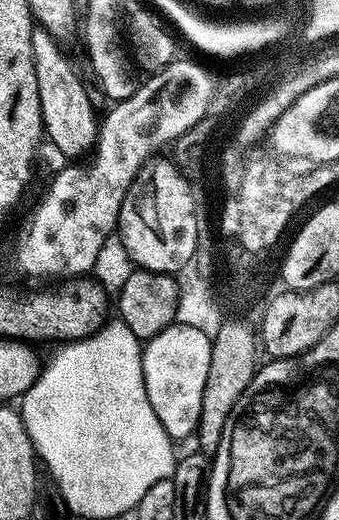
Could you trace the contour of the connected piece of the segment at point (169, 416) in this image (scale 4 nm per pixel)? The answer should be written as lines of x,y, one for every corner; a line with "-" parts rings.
174,322
146,341
139,369
145,380
146,395
162,422
162,428
174,441
191,438
199,426
201,397
212,359
211,338
192,327

